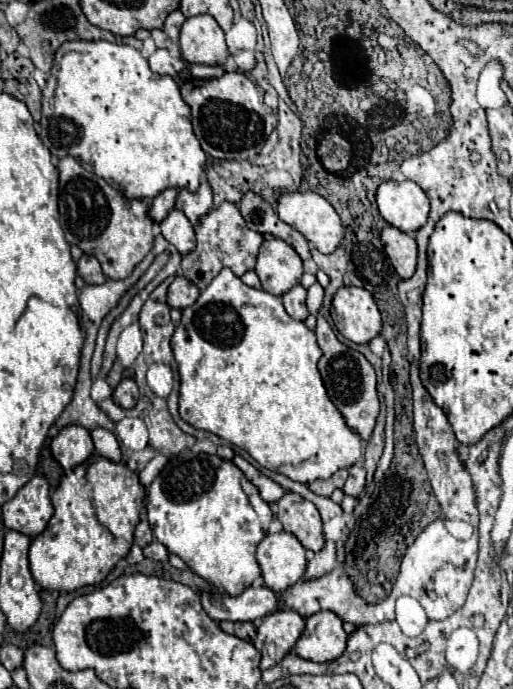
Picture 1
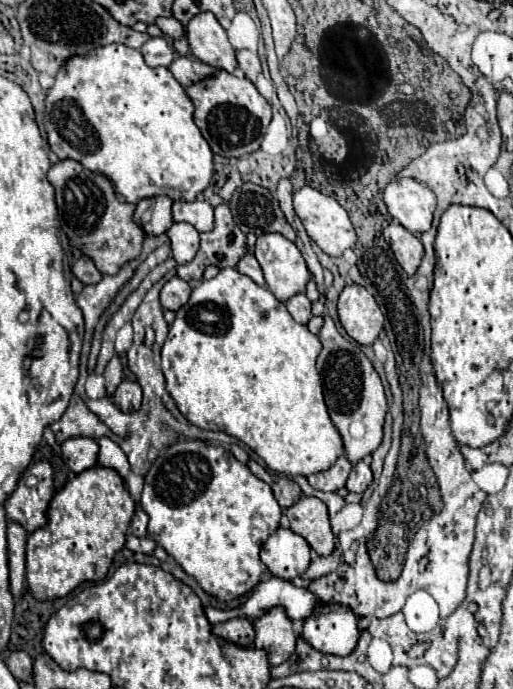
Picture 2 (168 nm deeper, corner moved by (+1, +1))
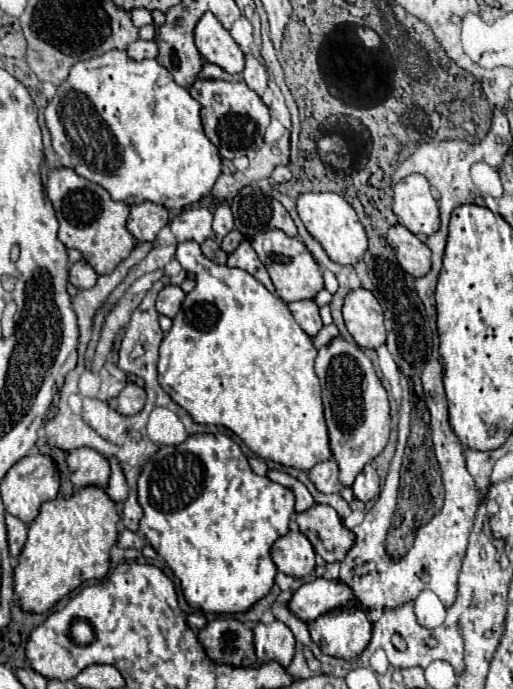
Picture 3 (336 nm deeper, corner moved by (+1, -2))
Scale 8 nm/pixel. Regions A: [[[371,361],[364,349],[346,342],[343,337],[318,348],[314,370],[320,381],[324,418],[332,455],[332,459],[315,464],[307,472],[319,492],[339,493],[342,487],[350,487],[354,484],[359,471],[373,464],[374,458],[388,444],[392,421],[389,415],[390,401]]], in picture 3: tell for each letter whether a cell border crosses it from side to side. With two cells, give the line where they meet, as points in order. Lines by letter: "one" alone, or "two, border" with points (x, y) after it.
A: two, border (332, 459), (338, 468), (337, 477), (341, 487)

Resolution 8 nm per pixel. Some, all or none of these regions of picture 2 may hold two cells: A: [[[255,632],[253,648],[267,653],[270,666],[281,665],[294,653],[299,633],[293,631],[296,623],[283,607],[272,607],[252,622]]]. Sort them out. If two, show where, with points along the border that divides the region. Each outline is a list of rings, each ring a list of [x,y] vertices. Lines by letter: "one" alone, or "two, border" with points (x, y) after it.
A: one

